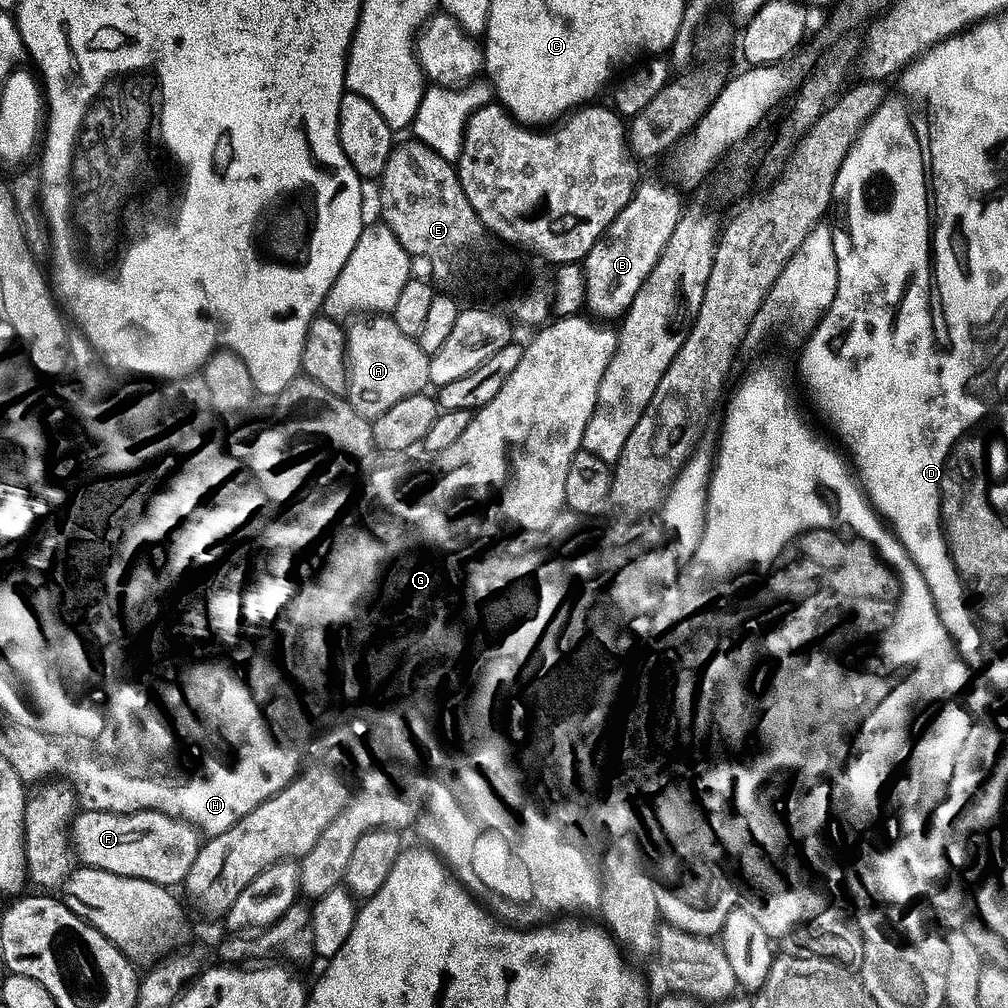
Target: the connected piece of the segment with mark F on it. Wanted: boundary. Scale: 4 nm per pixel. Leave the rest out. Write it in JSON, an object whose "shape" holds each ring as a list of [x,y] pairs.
{"shape":[[[84,810],[73,820],[70,840],[77,861],[85,867],[169,888],[185,883],[204,845],[199,829],[158,811],[118,815]]]}

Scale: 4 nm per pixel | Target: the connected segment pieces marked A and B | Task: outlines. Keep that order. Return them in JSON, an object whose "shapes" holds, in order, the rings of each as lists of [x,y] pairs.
{"shapes":[[[[369,314],[363,318],[356,318],[347,325],[348,337],[348,395],[346,399],[354,410],[363,418],[370,421],[382,418],[386,410],[392,409],[397,402],[406,398],[414,398],[414,394],[428,392],[433,383],[430,378],[430,358],[422,350],[419,340],[406,338],[398,322],[392,320],[388,314]]],[[[641,183],[636,196],[582,261],[586,278],[586,308],[597,321],[614,322],[631,308],[643,283],[654,273],[667,243],[684,215],[683,200],[668,184]]]]}

